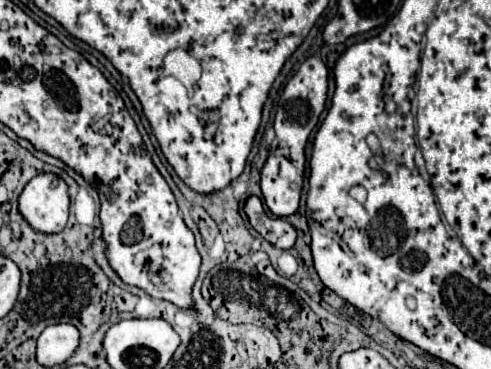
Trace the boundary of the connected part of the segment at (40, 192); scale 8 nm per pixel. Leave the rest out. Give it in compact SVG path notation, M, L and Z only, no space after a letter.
M50 172L32 178L20 194L20 212L38 232L62 232L68 222L68 206L68 184Z

